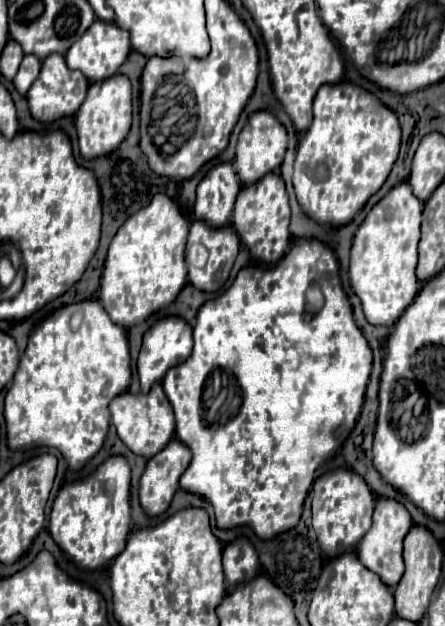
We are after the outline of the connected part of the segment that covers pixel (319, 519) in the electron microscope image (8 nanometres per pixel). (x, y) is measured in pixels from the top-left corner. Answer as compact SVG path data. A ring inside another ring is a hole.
M337 468L321 474L313 482L313 528L317 540L327 556L335 558L349 548L355 548L363 534L371 528L371 514L375 508L375 496L365 478L349 468Z

